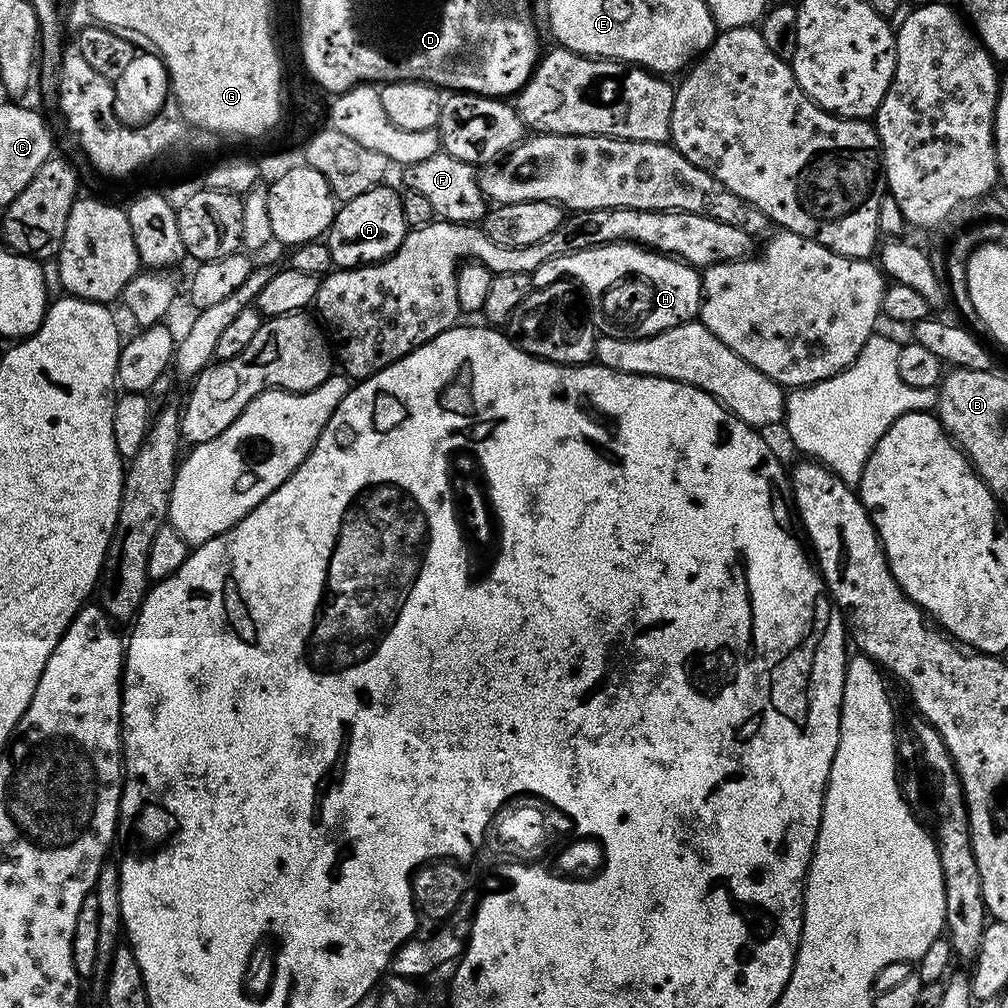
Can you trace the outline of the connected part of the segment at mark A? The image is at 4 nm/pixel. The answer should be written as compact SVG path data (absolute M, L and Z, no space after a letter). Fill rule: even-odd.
M381 182L375 188L366 190L366 194L358 194L358 198L350 198L337 207L336 216L326 233L330 258L336 268L357 268L363 264L377 264L390 254L394 254L402 238L410 231L402 214L401 193L387 188L386 185L387 183Z

